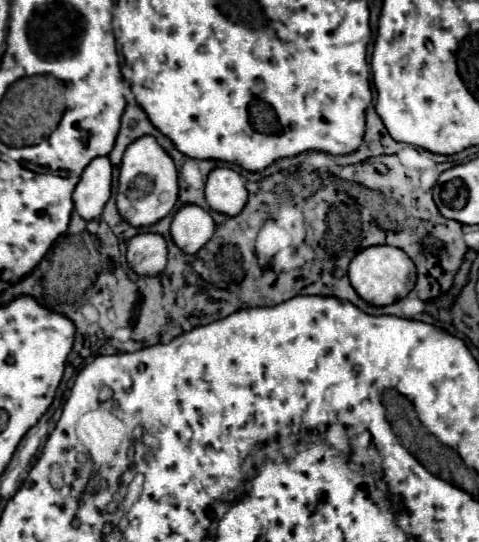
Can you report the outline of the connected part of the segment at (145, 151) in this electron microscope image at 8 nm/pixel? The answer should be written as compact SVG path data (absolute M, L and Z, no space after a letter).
M140 136L126 148L118 182L116 206L122 218L132 226L150 226L158 222L174 208L178 200L178 168L164 148L156 144L154 136Z

